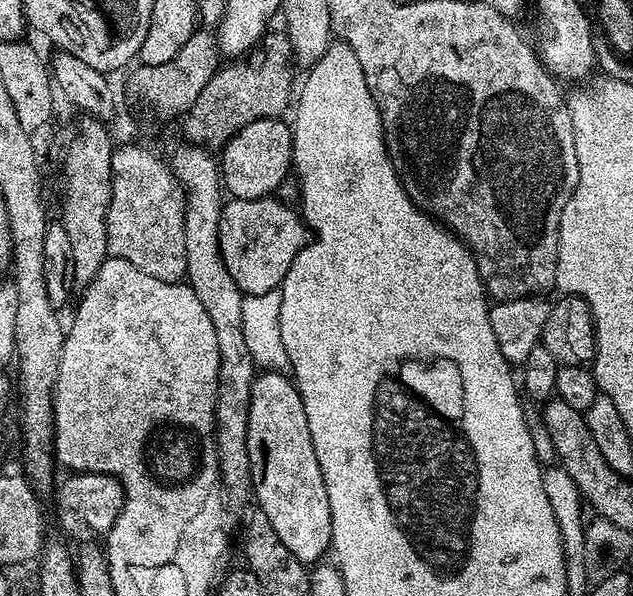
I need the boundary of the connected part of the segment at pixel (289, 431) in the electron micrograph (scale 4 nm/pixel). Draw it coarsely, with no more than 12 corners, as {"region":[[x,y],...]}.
{"region":[[255,375],[253,499],[313,566],[331,551],[328,490],[298,385]]}

